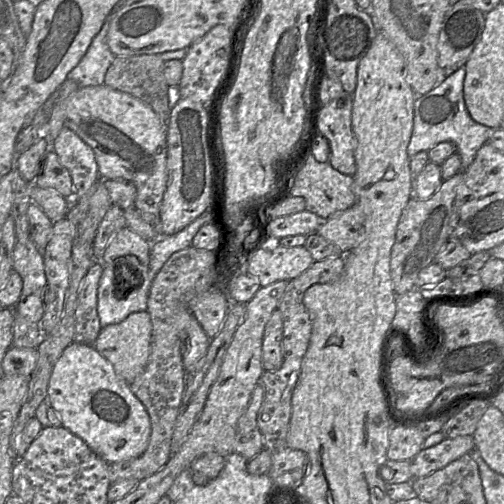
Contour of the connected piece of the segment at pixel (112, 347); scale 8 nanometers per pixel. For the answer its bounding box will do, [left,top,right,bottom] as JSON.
[93,312,151,385]

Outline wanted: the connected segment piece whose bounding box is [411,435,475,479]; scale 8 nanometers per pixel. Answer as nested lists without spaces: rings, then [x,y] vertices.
[[[473,435],[444,439],[433,447],[422,449],[411,460],[412,476],[414,479],[426,477],[474,449]]]

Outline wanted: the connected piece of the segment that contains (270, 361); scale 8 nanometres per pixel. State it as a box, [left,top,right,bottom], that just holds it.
[262,309,283,372]

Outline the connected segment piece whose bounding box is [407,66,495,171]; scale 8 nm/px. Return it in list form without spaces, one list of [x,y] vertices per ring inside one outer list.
[[[460,67],[440,85],[415,99],[412,134],[407,146],[409,157],[419,151],[428,151],[440,142],[451,141],[456,145],[461,170],[464,171],[473,162],[478,149],[489,140],[495,129],[474,121],[466,109],[463,95],[465,75],[465,67]]]

